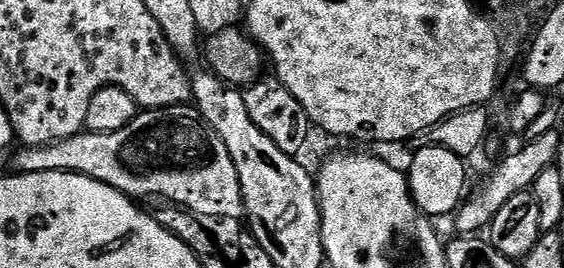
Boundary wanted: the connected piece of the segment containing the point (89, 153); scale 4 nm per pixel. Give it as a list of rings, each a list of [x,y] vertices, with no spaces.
[[[178,104],[172,108],[149,108],[140,111],[133,118],[133,122],[129,122],[129,126],[125,126],[116,132],[88,132],[84,130],[56,144],[33,146],[32,148],[23,146],[18,150],[20,151],[19,166],[17,166],[19,172],[76,172],[82,176],[93,178],[102,184],[113,186],[117,191],[123,192],[139,202],[143,202],[146,196],[160,196],[163,202],[168,205],[185,208],[187,211],[195,213],[196,216],[221,216],[238,220],[244,215],[243,195],[241,194],[241,182],[237,178],[237,166],[233,166],[233,158],[229,158],[229,150],[225,146],[225,142],[221,142],[221,138],[203,121],[201,113],[193,106],[188,106],[187,104]]]

